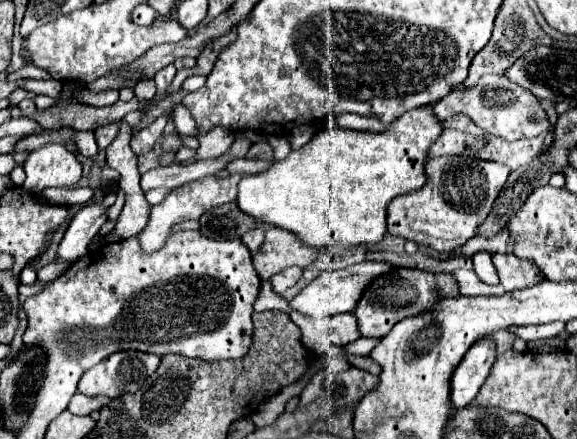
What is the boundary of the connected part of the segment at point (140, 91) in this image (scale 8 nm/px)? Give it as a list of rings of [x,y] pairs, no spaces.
[[[154,80],[138,82],[138,84],[134,86],[134,96],[136,96],[140,102],[148,102],[150,98],[154,98]]]

